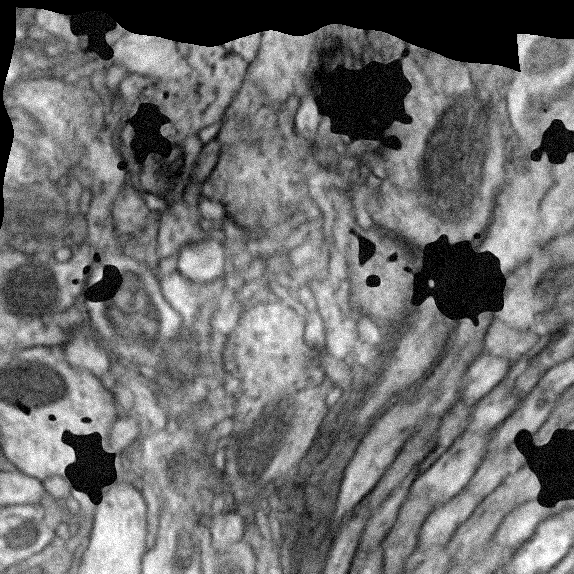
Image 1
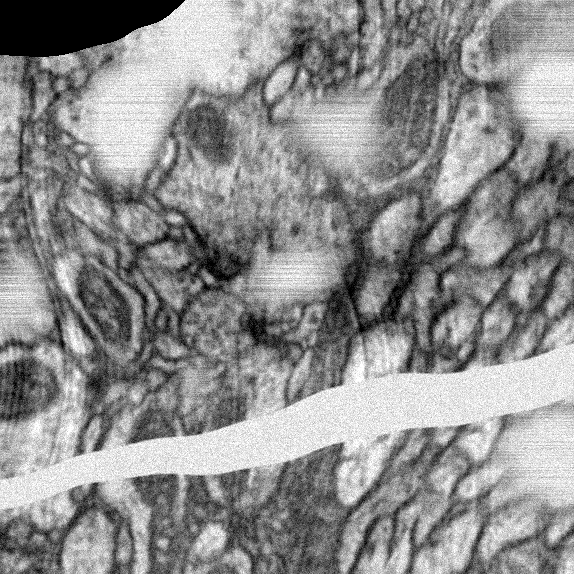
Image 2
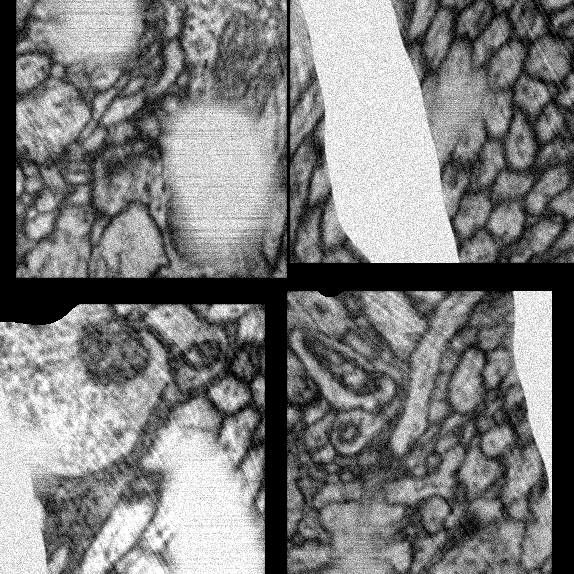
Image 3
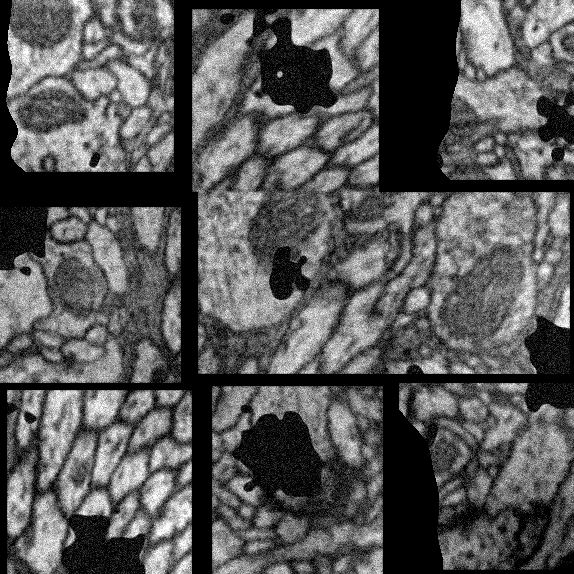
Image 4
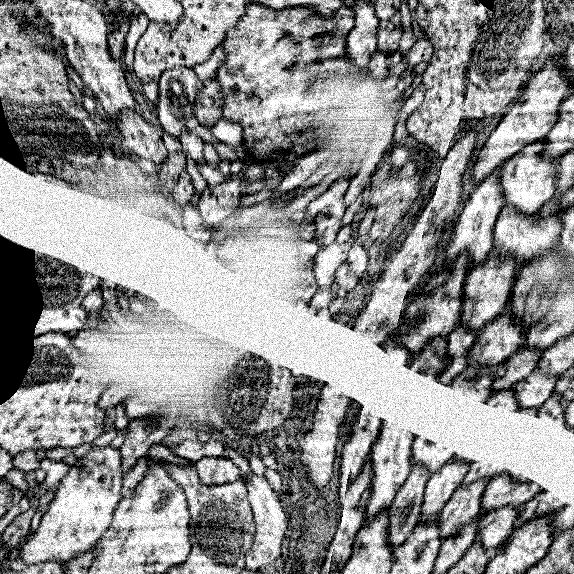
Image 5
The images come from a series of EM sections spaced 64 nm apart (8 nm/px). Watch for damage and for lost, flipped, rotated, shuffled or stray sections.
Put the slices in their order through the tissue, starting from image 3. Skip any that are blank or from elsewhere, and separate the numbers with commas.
3, 4, 5, 1, 2

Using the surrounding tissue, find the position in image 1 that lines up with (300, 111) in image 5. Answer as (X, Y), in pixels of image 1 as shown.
(266, 179)

